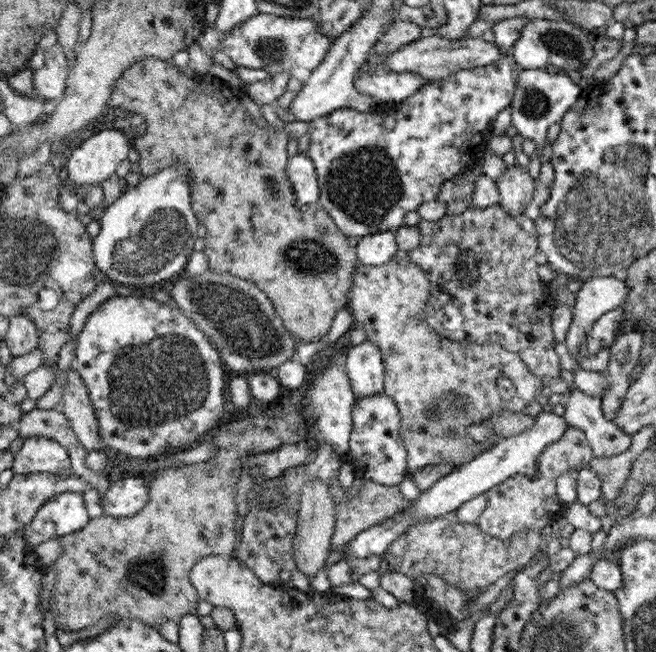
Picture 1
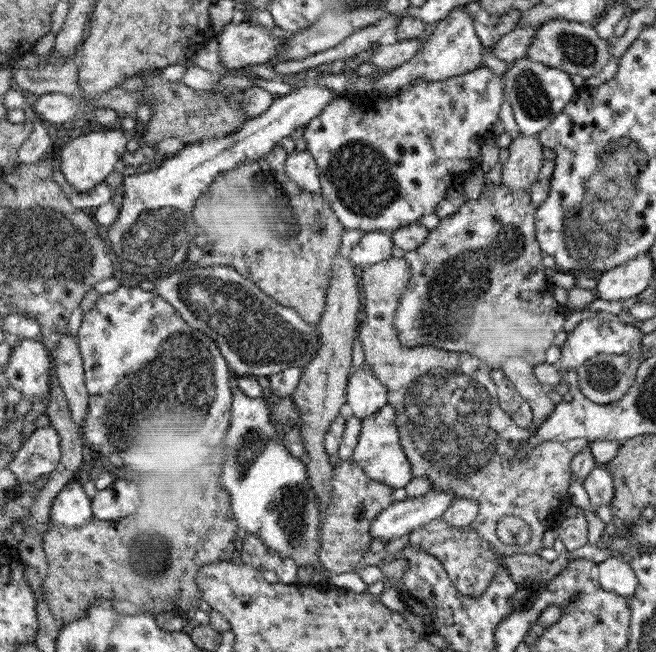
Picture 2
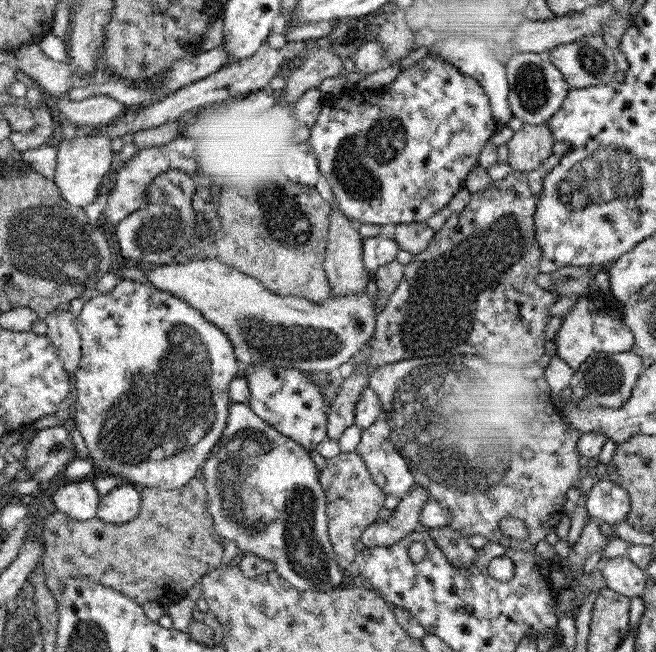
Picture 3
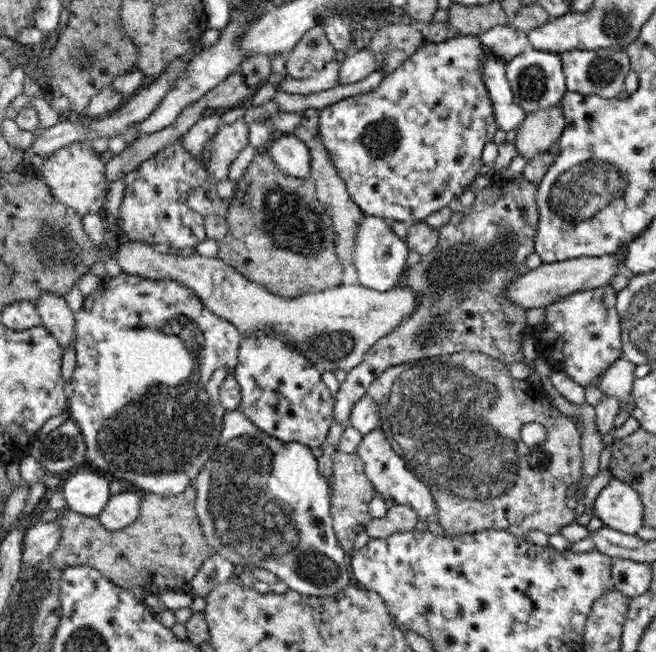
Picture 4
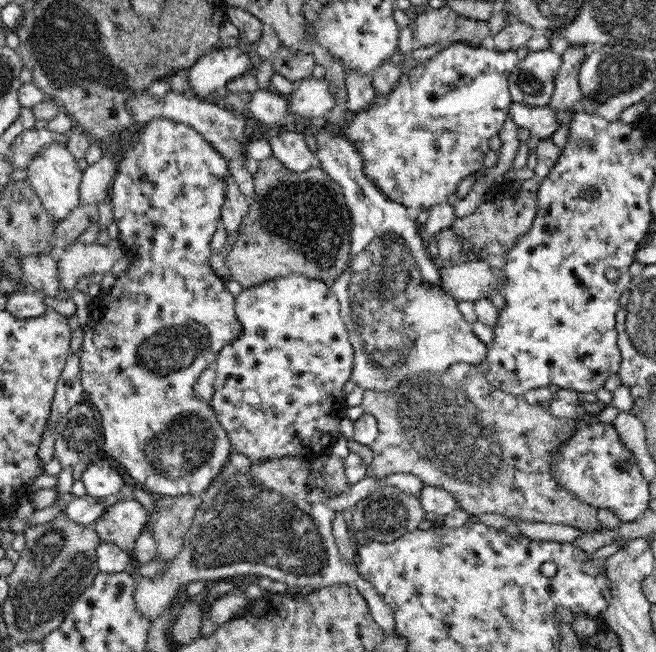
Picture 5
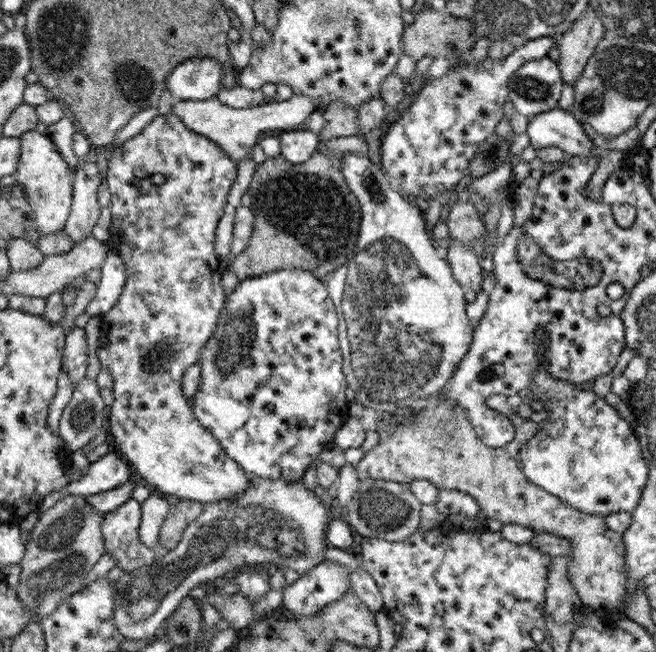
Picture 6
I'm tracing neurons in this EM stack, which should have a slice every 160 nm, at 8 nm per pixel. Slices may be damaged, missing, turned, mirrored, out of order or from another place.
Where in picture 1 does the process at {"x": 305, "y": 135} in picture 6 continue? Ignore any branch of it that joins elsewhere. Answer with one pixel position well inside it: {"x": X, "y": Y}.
{"x": 303, "y": 172}

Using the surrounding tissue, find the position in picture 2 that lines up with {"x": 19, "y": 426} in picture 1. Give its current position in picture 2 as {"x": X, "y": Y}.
{"x": 19, "y": 426}

